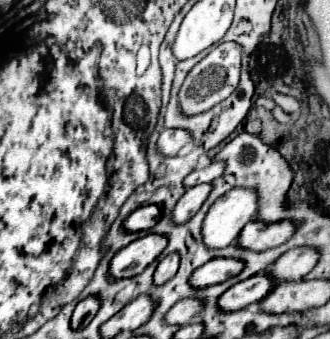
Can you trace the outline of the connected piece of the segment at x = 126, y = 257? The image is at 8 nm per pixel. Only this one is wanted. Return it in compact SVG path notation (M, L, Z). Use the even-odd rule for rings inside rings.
M146 234L122 248L110 262L110 274L114 278L130 278L152 264L168 246L166 234Z

